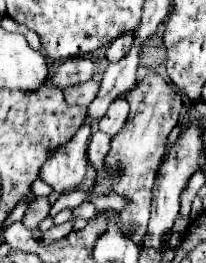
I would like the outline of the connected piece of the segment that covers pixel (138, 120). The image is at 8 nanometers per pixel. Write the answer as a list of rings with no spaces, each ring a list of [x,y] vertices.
[[[158,73],[144,75],[142,81],[138,81],[136,87],[126,93],[126,99],[130,101],[130,117],[124,129],[112,139],[108,163],[116,165],[122,173],[114,183],[114,193],[126,195],[132,201],[124,211],[120,211],[120,219],[124,219],[126,223],[136,223],[136,233],[132,233],[132,237],[138,243],[142,243],[150,219],[150,201],[152,201],[152,185],[156,179],[156,169],[162,163],[166,137],[172,131],[172,127],[178,123],[180,111],[184,107],[184,99]]]

